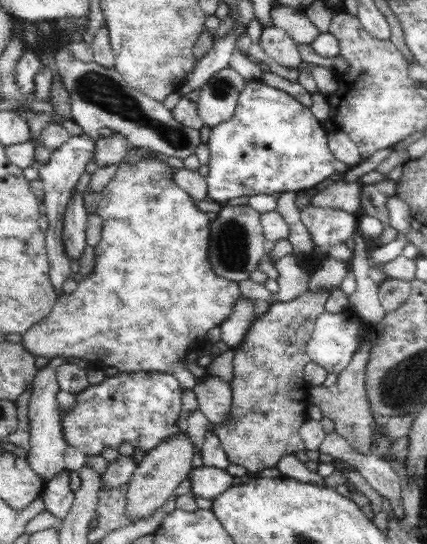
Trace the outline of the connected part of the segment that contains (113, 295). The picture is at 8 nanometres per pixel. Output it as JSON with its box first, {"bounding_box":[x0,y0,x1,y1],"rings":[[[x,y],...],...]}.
{"bounding_box":[21,156,242,429],"rings":[[[148,156],[137,161],[122,160],[115,176],[113,176],[113,180],[107,184],[102,194],[97,215],[103,219],[103,232],[101,241],[94,248],[95,266],[92,273],[87,275],[87,278],[83,278],[83,282],[79,284],[79,288],[75,292],[72,294],[63,293],[57,298],[49,317],[43,317],[22,334],[21,343],[23,347],[35,357],[55,358],[55,356],[63,356],[69,358],[69,356],[73,356],[73,358],[88,360],[89,364],[97,369],[104,370],[105,366],[113,366],[113,368],[119,370],[119,373],[139,372],[139,370],[143,372],[153,372],[153,370],[159,372],[159,370],[163,370],[165,374],[172,374],[183,390],[192,390],[195,393],[199,404],[198,408],[207,417],[209,428],[213,429],[215,426],[225,424],[229,410],[231,410],[232,392],[230,384],[216,376],[205,375],[202,379],[198,379],[185,366],[185,356],[189,352],[193,352],[193,348],[197,348],[199,344],[205,342],[205,334],[211,328],[215,328],[215,326],[219,326],[219,324],[229,319],[237,302],[242,298],[241,290],[237,285],[238,282],[217,275],[217,272],[213,271],[212,264],[209,263],[209,218],[205,216],[205,212],[201,212],[193,204],[192,198],[174,182],[174,169],[168,166],[165,160],[158,160],[157,157]]]}

